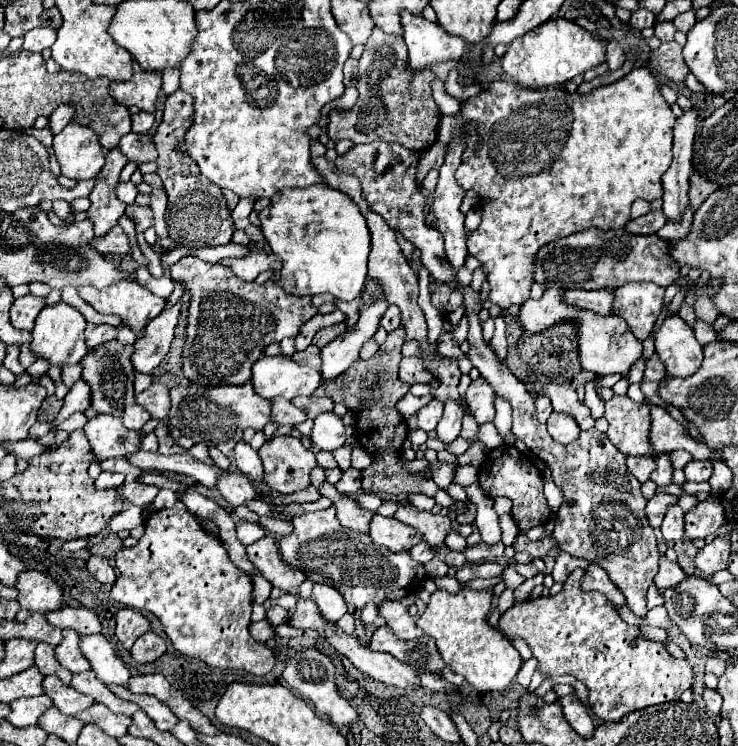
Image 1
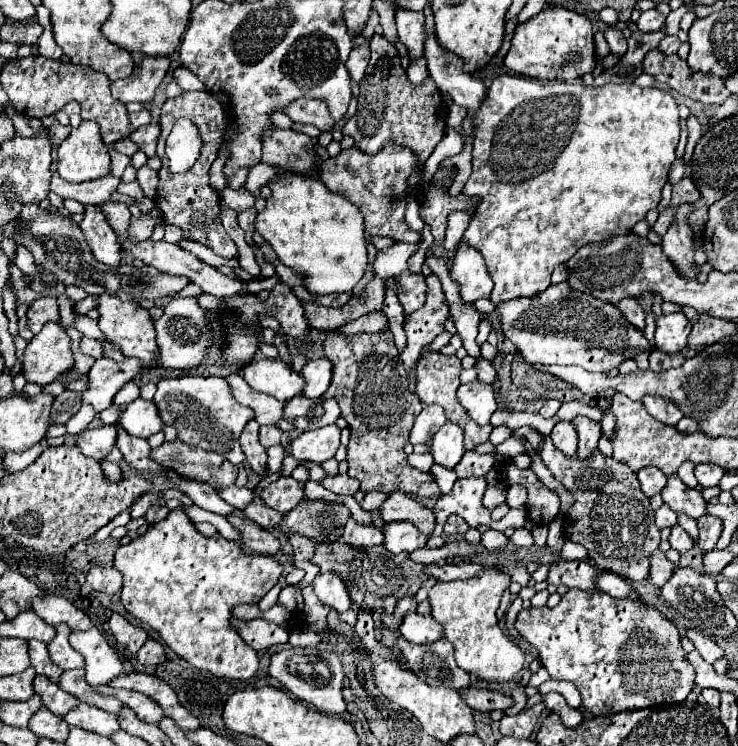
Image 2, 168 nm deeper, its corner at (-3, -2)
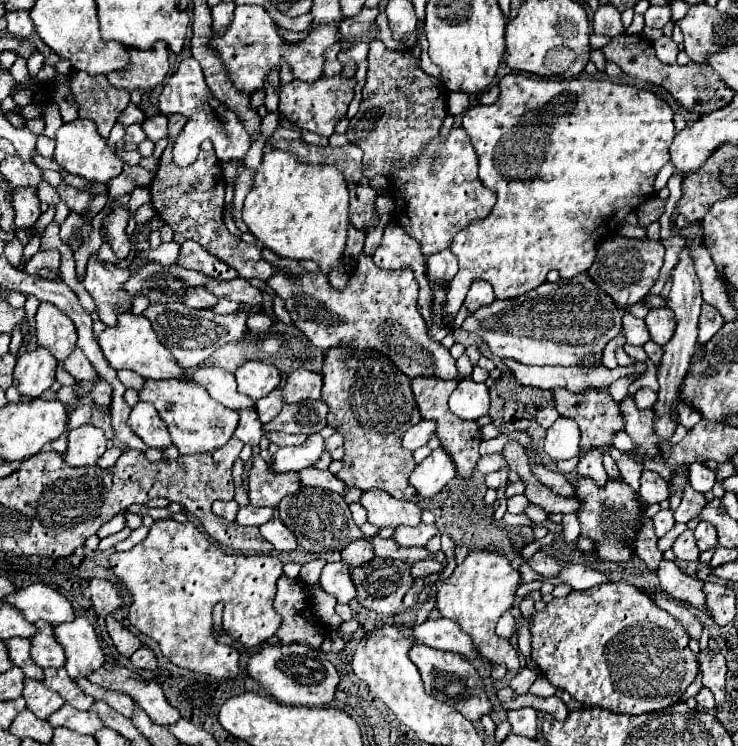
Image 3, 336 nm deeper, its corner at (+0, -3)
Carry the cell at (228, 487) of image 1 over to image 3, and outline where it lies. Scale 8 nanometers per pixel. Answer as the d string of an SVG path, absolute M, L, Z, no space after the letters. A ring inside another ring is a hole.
M275 518L269 520L267 524L263 524L263 528L259 528L263 532L263 536L267 538L267 542L273 544L273 548L277 552L293 552L297 548L297 538L293 536L291 530L287 530L287 526Z

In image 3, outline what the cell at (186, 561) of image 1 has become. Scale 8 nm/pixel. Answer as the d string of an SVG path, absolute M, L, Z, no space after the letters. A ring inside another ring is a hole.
M171 518L155 520L147 538L127 552L113 552L111 570L133 594L129 622L149 638L153 638L163 656L173 664L203 672L213 678L233 678L239 670L239 652L219 644L213 638L211 610L217 602L225 604L223 624L227 634L241 644L263 644L281 626L281 616L273 610L275 584L283 574L277 556L243 556L229 554L209 542L191 522L175 522ZM253 620L253 632L237 632Z

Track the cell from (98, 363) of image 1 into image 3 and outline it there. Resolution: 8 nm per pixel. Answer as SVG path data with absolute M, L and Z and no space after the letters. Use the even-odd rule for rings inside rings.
M137 402L131 410L129 426L149 448L167 450L171 446L171 436L167 432L167 426L159 420L159 414L151 404Z

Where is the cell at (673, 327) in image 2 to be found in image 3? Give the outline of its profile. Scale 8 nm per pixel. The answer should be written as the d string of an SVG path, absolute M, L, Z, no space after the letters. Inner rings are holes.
M667 306L661 308L651 308L645 316L645 324L651 332L651 338L655 344L665 346L667 340L673 336L675 332L675 316Z

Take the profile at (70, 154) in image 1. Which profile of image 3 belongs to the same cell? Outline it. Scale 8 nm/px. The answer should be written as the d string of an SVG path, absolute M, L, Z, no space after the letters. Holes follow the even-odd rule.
M77 118L73 122L67 122L67 124L63 124L57 130L53 158L55 158L55 162L63 170L67 170L71 174L77 174L77 176L81 176L81 178L85 178L89 182L103 182L103 184L109 182L115 176L119 176L121 174L121 168L123 168L121 158L99 136L95 124L91 120L81 120L81 118Z

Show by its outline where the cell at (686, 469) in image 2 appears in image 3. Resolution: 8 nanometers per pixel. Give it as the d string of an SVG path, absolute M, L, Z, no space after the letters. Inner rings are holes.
M687 486L683 492L683 500L681 500L679 508L675 510L675 520L687 524L689 520L699 516L699 510L703 510L705 504L707 504L707 498L703 494L695 492L691 486Z

